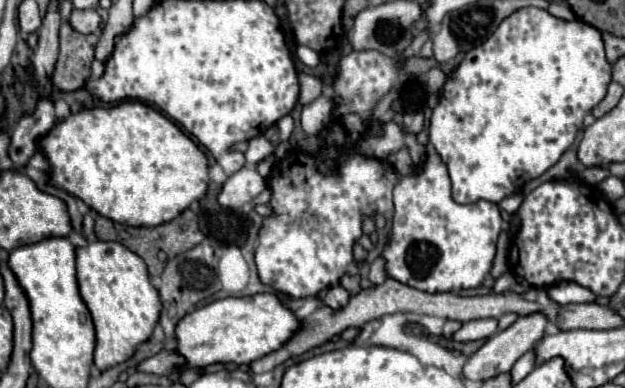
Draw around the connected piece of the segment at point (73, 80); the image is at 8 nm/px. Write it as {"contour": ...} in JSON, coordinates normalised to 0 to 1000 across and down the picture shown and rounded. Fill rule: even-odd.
{"contour":[[[109,57],[96,67],[96,139],[83,186],[83,227],[96,237],[131,227],[144,201],[150,108],[157,108],[150,88],[125,88]]]}

